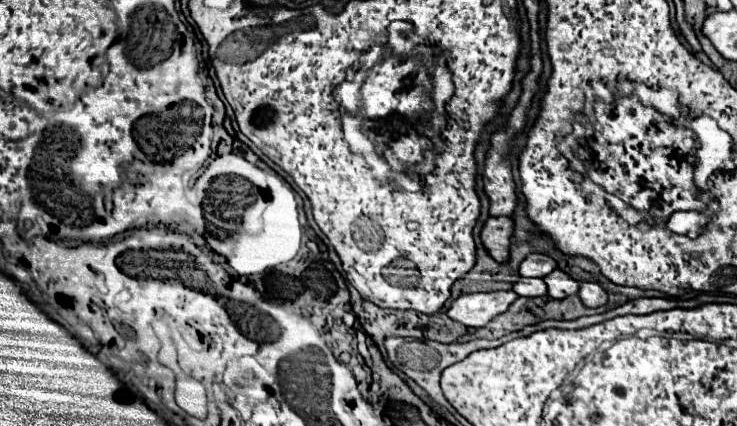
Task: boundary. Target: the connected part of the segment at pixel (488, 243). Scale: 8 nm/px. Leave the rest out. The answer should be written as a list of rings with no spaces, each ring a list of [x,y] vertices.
[[[506,216],[488,218],[480,230],[482,246],[496,262],[508,260],[510,238],[512,238],[512,220]]]

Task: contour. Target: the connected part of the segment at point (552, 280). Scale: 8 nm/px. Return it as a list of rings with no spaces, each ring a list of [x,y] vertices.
[[[552,270],[546,278],[544,278],[544,282],[546,282],[546,286],[548,286],[548,296],[550,298],[554,298],[554,300],[562,300],[562,298],[566,298],[566,296],[572,296],[572,294],[576,294],[576,290],[580,288],[580,282],[576,282],[576,280],[572,280],[566,272],[562,272],[562,270]]]

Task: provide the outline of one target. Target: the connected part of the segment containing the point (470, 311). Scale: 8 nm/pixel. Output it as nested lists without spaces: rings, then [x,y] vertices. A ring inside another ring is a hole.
[[[508,290],[508,292],[488,292],[488,294],[462,294],[460,298],[456,298],[450,304],[446,314],[454,322],[464,324],[468,328],[482,328],[494,316],[508,310],[508,306],[516,298],[518,296],[512,294],[512,290]]]

